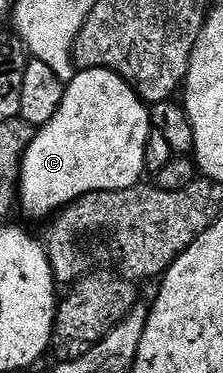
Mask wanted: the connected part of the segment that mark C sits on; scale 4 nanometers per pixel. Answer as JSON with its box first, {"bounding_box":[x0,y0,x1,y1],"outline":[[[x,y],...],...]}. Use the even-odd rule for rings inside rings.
{"bounding_box":[17,69,152,218],"outline":[[[83,69],[75,72],[74,78],[66,85],[66,90],[56,115],[52,115],[52,119],[48,119],[48,123],[35,132],[34,137],[30,140],[29,147],[26,148],[26,153],[22,157],[22,168],[18,178],[17,191],[17,196],[20,198],[20,209],[22,205],[23,211],[30,217],[47,216],[46,218],[49,218],[57,213],[59,209],[66,208],[76,199],[80,199],[89,193],[107,193],[117,189],[131,189],[133,185],[137,185],[143,180],[142,172],[146,169],[146,144],[150,141],[150,135],[152,137],[150,110],[146,102],[134,92],[134,88],[123,77],[107,69]]]}

